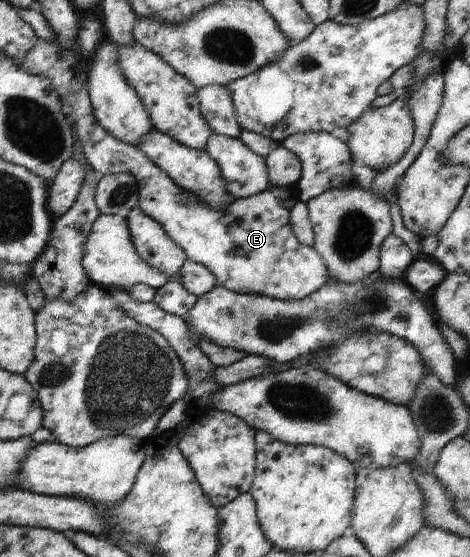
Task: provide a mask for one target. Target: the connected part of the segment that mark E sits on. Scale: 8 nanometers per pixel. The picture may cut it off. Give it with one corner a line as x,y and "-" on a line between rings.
54,38
41,41
30,49
21,63
25,72
31,75
41,75
47,78
58,94
60,102
67,105
65,111
71,130
80,144
80,151
93,172
100,176
114,173
130,174
138,186
138,203
143,214
159,223
165,234
179,248
184,250
187,259
202,264
215,277
216,284
239,294
256,294
282,301
301,300
315,292
327,282
328,270
323,259
313,250
313,247
301,244
292,233
289,226
290,208
298,200
297,193
291,187
268,185
263,192
244,198
235,199
224,209
210,209
203,201
190,192
179,188
158,166
155,166
137,147
119,142
113,138
95,120
86,89
86,75
79,70
79,58
74,50
60,49

